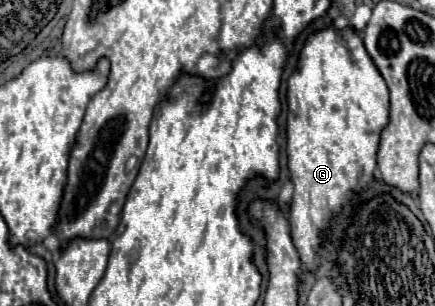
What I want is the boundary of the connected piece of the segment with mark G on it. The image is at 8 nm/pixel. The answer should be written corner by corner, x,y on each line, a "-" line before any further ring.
332,24
312,32
298,56
298,68
288,78
288,168
294,182
290,202
292,240
302,264
312,270
312,258
320,246
320,230
340,212
352,192
362,190
374,176
380,132
388,122
388,86
368,56
360,32
352,28
336,30

